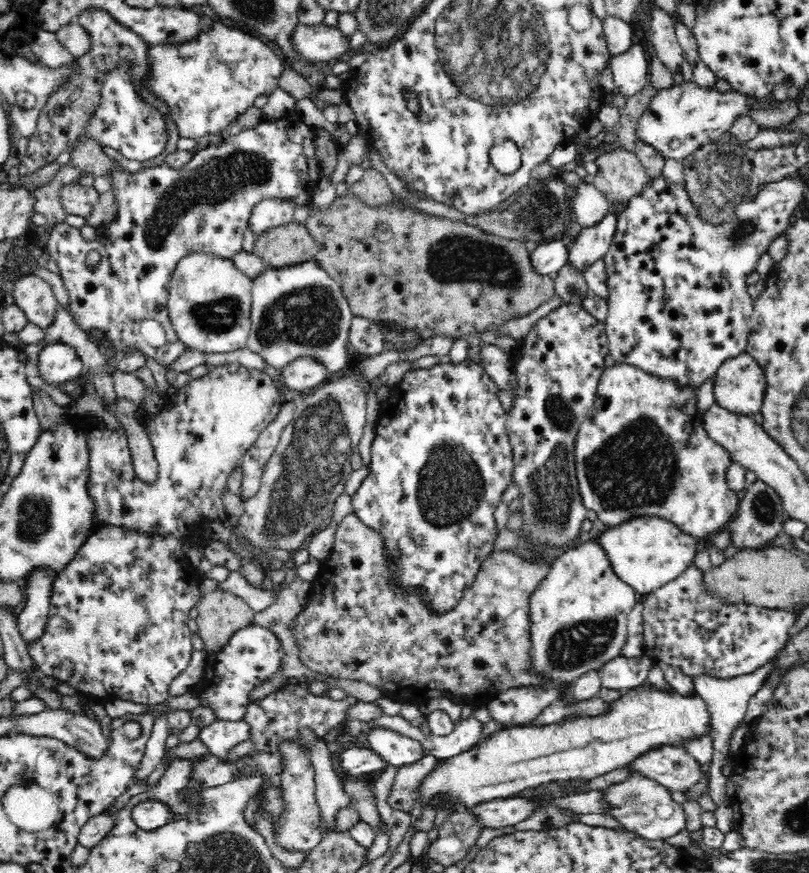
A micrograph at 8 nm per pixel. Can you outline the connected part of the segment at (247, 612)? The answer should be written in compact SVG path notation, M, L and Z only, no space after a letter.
M216 589L197 602L196 638L203 641L209 654L229 641L238 629L254 623L255 611L236 594Z

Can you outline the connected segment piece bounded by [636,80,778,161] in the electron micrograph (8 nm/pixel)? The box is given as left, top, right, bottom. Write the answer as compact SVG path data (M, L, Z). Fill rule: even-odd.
M696 81L683 82L679 86L672 85L670 88L661 88L650 99L650 104L642 114L640 122L636 127L638 138L647 145L653 146L666 159L673 158L683 160L692 154L699 146L710 141L720 139L722 134L729 132L729 128L738 116L748 115L750 108L768 108L768 106L778 106L778 103L760 103L753 98L726 89L724 92L716 88L706 89Z

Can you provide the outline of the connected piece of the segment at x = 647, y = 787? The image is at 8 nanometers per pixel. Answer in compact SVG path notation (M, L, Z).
M630 771L630 776L623 782L612 784L602 790L606 799L612 803L612 810L606 812L616 818L628 831L635 832L650 840L664 840L674 836L686 828L686 814L681 804L671 797L671 791L655 780L646 778L642 774Z

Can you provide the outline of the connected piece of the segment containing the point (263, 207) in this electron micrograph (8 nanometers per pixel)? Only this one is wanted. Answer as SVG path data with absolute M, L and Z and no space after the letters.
M270 200L259 202L251 212L249 232L258 237L268 228L277 228L294 221L295 205L291 202Z

